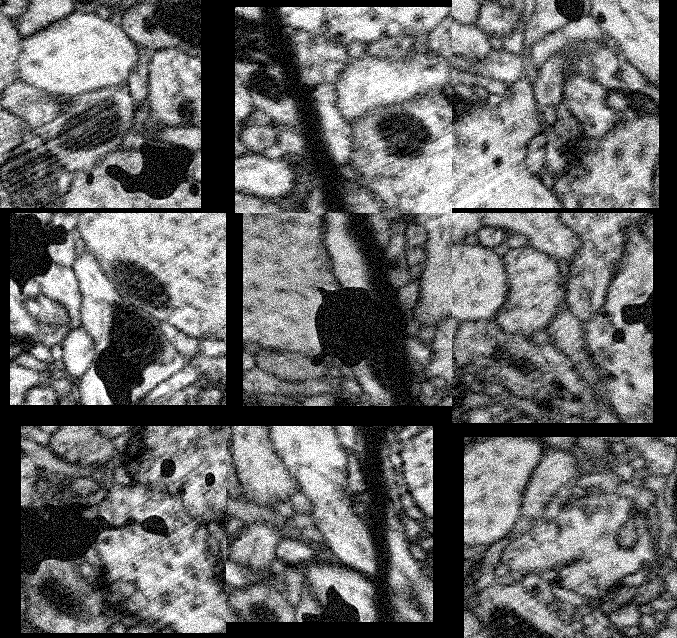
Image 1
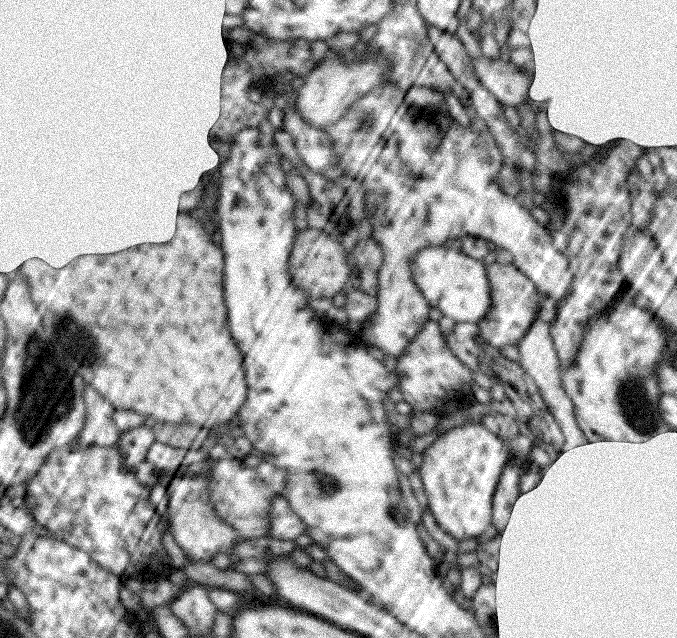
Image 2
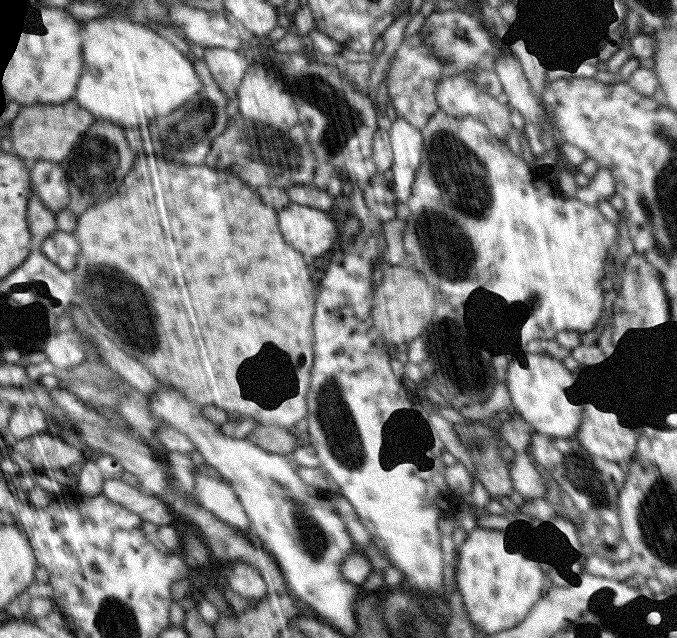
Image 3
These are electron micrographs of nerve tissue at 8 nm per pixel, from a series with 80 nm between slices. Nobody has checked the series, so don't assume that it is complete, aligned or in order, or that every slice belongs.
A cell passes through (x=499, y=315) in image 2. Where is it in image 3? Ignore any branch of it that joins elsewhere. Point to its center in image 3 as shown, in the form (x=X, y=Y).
(x=610, y=429)

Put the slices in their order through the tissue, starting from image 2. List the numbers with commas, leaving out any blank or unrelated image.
2, 1, 3

